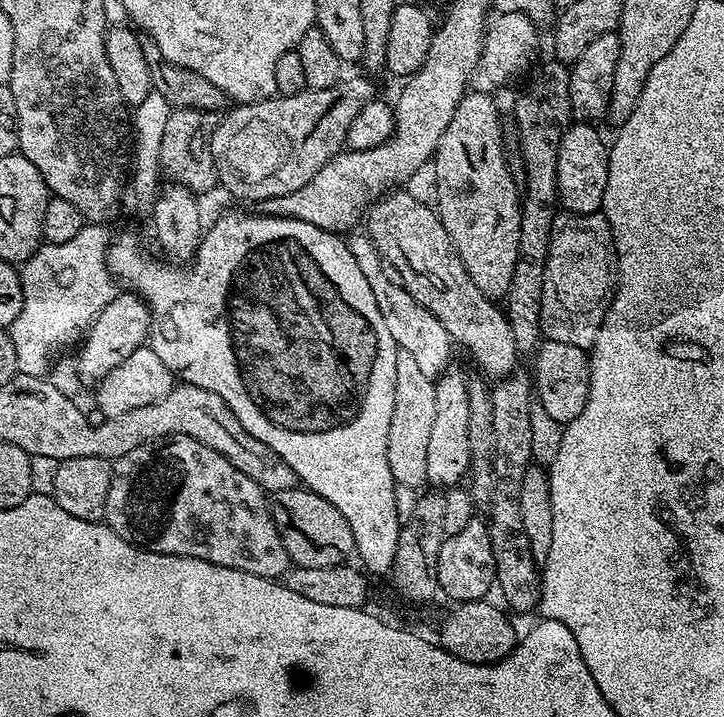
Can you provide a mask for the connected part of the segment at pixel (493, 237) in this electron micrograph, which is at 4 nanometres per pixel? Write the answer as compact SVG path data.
M472 90L460 99L458 110L454 110L454 118L450 118L450 126L446 126L446 134L442 134L434 157L434 165L436 164L434 207L442 226L446 226L446 234L450 234L454 250L458 250L458 258L462 258L466 274L470 274L474 286L478 286L478 290L482 290L486 298L497 302L507 297L510 282L514 282L522 203L518 180L512 177L512 172L508 169L508 160L504 157L504 144L500 141L503 136L504 132L500 129L500 112L496 109L495 102L486 93Z

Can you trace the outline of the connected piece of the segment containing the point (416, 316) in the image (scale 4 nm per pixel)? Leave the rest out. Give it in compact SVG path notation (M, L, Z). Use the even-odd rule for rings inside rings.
M367 234L350 238L348 236L346 243L350 254L354 254L354 262L358 262L358 270L362 270L362 274L366 274L366 282L370 282L370 294L374 294L374 302L378 302L378 310L382 310L382 322L386 322L390 338L394 338L397 349L413 356L426 378L435 381L443 376L449 371L448 359L452 356L452 348L454 349L452 335L446 330L446 326L442 326L442 322L438 322L438 318L434 318L434 314L430 314L426 306L418 303L403 284L395 279L388 280L389 273L382 267L380 251Z

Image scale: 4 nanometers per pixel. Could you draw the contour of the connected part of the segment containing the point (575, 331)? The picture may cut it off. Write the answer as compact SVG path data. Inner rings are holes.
M561 211L552 223L542 282L540 330L544 340L591 349L594 338L616 296L618 269L610 222L603 211L574 214Z

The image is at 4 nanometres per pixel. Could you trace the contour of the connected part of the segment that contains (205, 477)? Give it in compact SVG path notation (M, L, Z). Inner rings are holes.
M180 435L153 440L152 443L138 446L138 450L130 450L130 454L122 454L122 458L115 460L112 464L110 494L106 494L104 520L108 527L113 528L123 540L128 540L138 548L145 548L147 552L161 552L163 556L189 556L190 558L198 558L199 560L205 560L218 566L242 570L246 574L258 574L267 580L282 578L286 575L289 568L293 567L290 554L286 554L286 546L282 542L280 532L276 529L275 522L272 521L269 493L260 488L258 482L254 482L254 478L246 478L246 474L242 474L242 470L238 470L222 454L218 454L218 450L210 450L210 446L206 446L192 437Z

